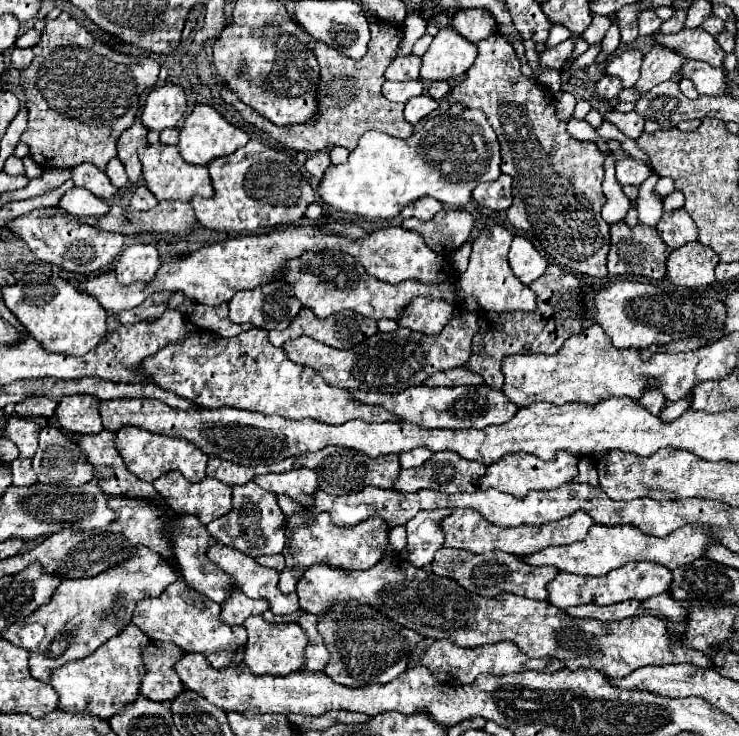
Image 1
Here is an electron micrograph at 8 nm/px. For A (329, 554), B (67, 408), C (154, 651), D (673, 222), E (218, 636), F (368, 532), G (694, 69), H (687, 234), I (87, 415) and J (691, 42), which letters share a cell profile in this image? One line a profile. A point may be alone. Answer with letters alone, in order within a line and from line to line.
A F
B I
C
D H
E
G
J

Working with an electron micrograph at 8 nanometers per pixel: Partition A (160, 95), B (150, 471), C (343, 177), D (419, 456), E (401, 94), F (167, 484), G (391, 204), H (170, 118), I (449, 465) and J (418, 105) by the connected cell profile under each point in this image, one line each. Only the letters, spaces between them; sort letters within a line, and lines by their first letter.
A H
B
C G
D
E
F
I
J

